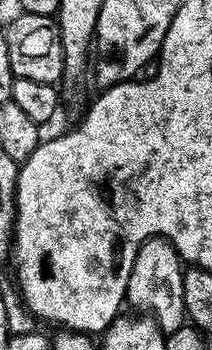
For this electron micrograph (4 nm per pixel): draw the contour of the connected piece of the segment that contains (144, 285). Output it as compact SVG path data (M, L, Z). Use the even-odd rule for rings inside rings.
M149 237L140 245L135 263L132 264L128 287L125 289L126 304L130 304L134 312L155 318L162 333L173 333L187 319L183 299L183 277L183 262L174 246L165 237Z

